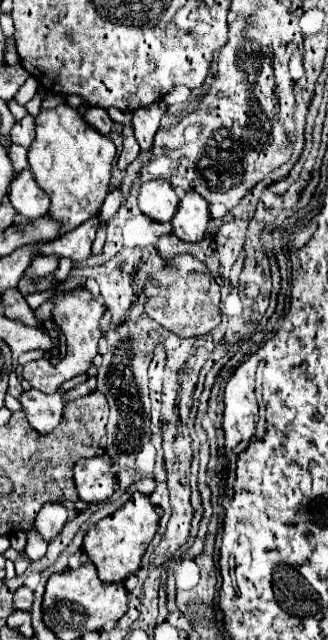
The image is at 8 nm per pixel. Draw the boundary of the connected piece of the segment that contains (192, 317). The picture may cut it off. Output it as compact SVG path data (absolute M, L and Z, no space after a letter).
M192 254L174 256L160 272L150 274L144 284L144 294L148 318L180 338L202 336L220 324L220 286L208 266Z

